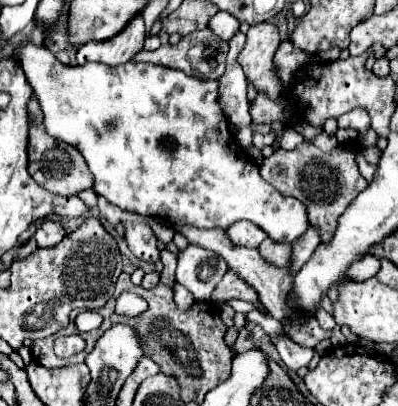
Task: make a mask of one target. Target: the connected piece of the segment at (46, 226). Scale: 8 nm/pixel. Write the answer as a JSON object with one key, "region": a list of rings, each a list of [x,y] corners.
{"region":[[[45,220],[37,232],[35,232],[35,240],[37,240],[37,246],[39,248],[51,248],[51,246],[57,246],[65,236],[65,230],[61,228],[59,220]]]}

